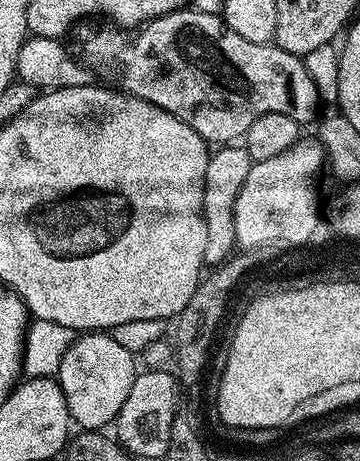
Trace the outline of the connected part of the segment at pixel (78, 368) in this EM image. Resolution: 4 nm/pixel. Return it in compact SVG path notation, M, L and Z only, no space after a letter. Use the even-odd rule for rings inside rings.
M84 332L61 357L58 381L66 396L68 417L80 430L111 427L138 373L134 354L108 332ZM108 426L108 427L104 427Z

